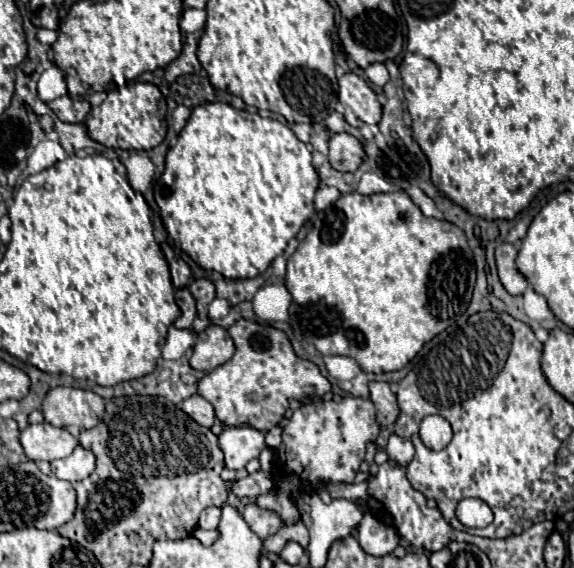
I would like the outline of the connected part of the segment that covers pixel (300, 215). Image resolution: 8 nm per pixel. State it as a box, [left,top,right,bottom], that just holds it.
[154,102,320,278]

